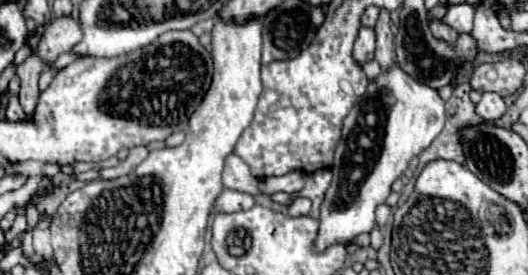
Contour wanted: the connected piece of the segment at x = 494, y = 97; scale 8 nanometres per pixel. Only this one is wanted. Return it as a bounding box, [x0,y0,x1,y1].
[477,93,507,121]

